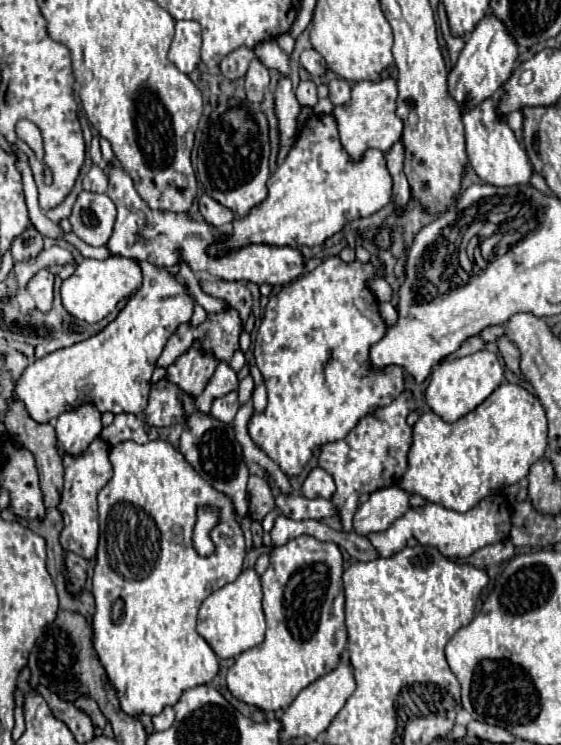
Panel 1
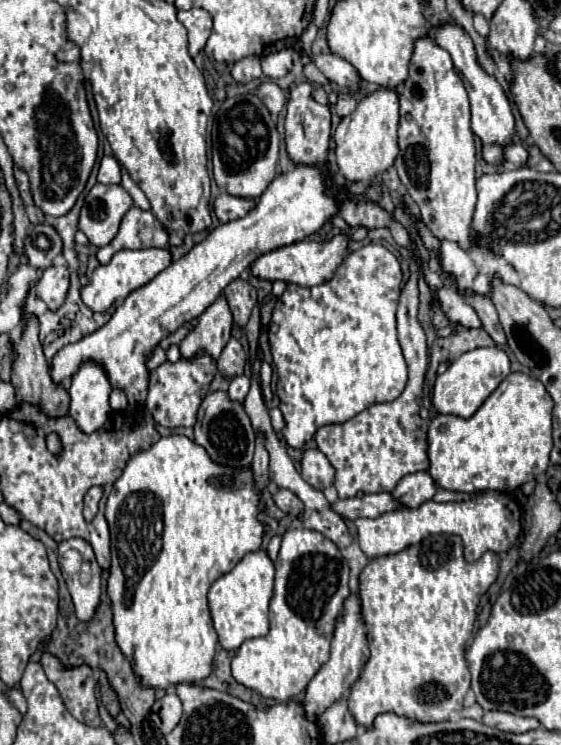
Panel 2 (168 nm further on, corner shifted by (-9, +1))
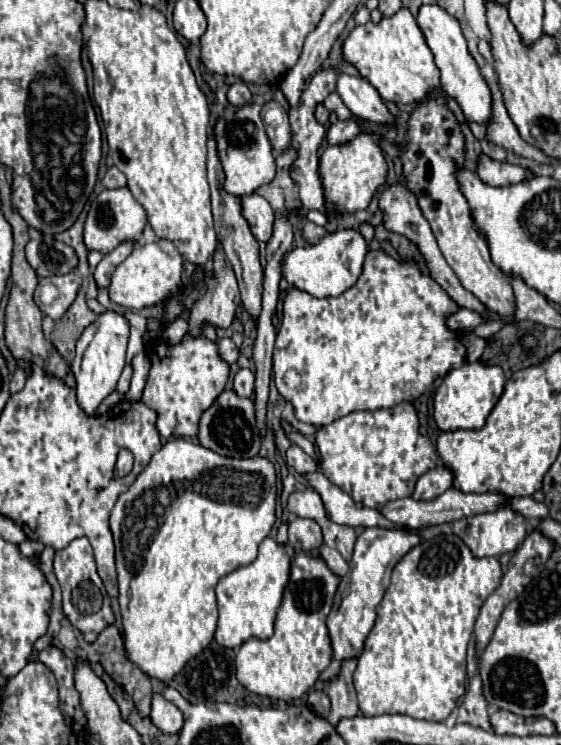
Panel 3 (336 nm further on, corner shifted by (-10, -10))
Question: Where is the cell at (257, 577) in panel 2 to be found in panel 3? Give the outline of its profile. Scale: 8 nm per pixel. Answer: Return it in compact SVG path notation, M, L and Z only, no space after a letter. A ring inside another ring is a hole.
M267 536L259 544L259 556L249 566L237 568L223 576L215 588L219 604L219 622L215 640L225 648L239 648L249 638L269 638L273 634L273 622L277 608L281 606L283 590L291 572L291 556L287 548L275 538Z

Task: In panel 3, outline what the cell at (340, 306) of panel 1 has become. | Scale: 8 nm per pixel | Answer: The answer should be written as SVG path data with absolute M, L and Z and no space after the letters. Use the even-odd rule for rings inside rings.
M371 250L365 258L363 264L363 274L359 276L357 284L351 286L349 290L345 290L341 296L335 298L315 298L307 292L301 292L297 288L289 288L287 296L283 300L283 320L281 320L281 328L277 332L277 340L275 340L275 350L273 350L273 376L275 376L275 384L281 396L285 396L287 402L293 404L295 410L295 418L301 422L309 422L309 424L331 424L333 420L347 416L351 412L357 410L377 410L377 408L393 408L401 402L415 402L431 384L435 384L437 378L443 378L449 370L453 368L461 368L467 362L467 348L461 342L461 334L453 332L447 326L447 318L451 314L455 314L459 310L459 306L455 304L455 300L451 300L451 296L425 272L421 272L421 268L417 266L417 262L399 262L395 258L391 258L387 252L383 250ZM289 372L297 372L299 374L299 384L289 386L287 384L287 374Z

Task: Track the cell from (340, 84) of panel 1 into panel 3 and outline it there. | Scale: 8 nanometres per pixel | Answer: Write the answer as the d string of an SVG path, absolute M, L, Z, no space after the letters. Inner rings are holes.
M339 120L327 130L327 144L347 144L351 142L361 128L353 120Z

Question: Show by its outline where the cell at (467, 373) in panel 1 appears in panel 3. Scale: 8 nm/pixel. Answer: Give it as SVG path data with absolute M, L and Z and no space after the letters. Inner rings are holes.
M467 362L461 368L451 370L443 382L435 390L433 398L433 418L441 432L455 432L455 430L477 430L483 428L487 416L499 402L503 394L505 376L499 366L489 366L481 362Z

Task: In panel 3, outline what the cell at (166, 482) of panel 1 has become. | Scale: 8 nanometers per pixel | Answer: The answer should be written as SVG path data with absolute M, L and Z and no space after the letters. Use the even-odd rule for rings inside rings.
M183 438L169 440L157 454L153 454L149 466L135 478L127 492L123 492L111 512L111 532L115 538L117 548L117 576L119 576L119 606L123 616L123 630L125 630L125 650L127 656L147 674L159 678L161 682L169 682L191 658L195 658L203 648L209 646L215 626L217 626L217 600L215 600L215 584L221 576L233 572L235 568L247 566L255 560L257 548L265 536L269 536L275 524L275 506L277 506L277 472L271 460L263 456L253 456L251 460L227 458L203 448L201 444L191 444Z

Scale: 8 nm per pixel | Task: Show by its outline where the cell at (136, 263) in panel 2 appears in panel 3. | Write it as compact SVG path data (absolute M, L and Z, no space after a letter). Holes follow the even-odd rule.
M161 238L151 244L135 246L133 252L117 266L117 270L111 276L109 298L119 306L141 310L147 306L163 304L167 298L179 294L181 280L183 280L183 256L169 240Z

